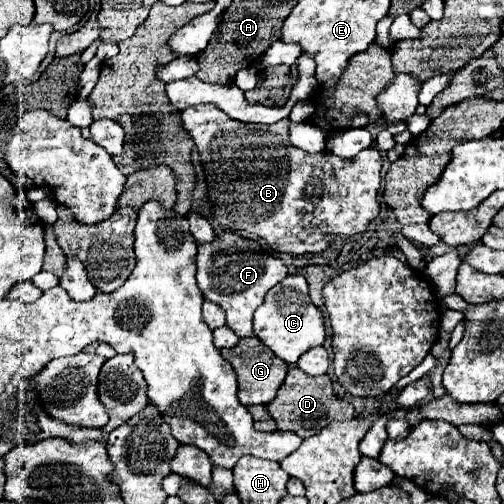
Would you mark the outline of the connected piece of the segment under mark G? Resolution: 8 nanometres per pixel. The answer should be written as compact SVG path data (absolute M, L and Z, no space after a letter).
M257 336L241 338L235 348L221 350L221 354L225 360L231 362L233 370L237 372L237 382L239 382L239 394L237 396L239 396L243 406L269 404L277 396L277 388L281 388L281 384L289 372L289 364L285 364L285 360L277 358Z

